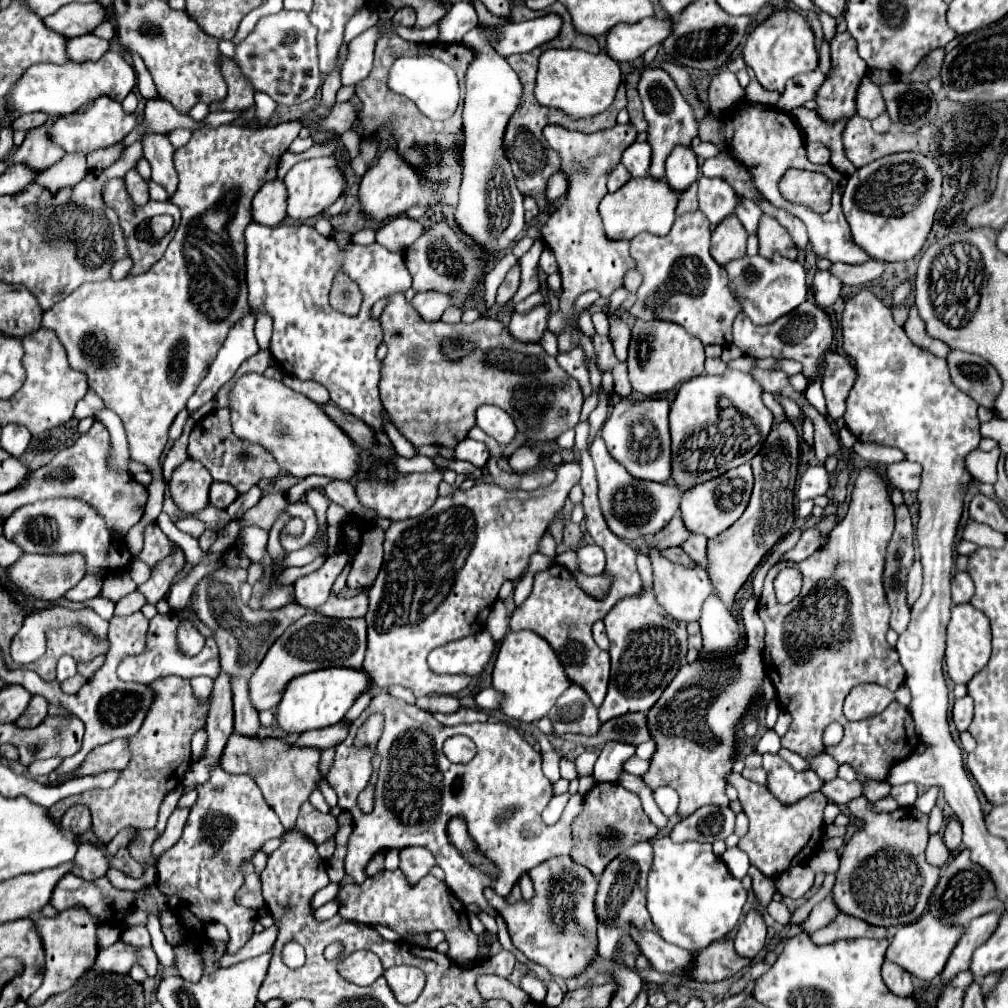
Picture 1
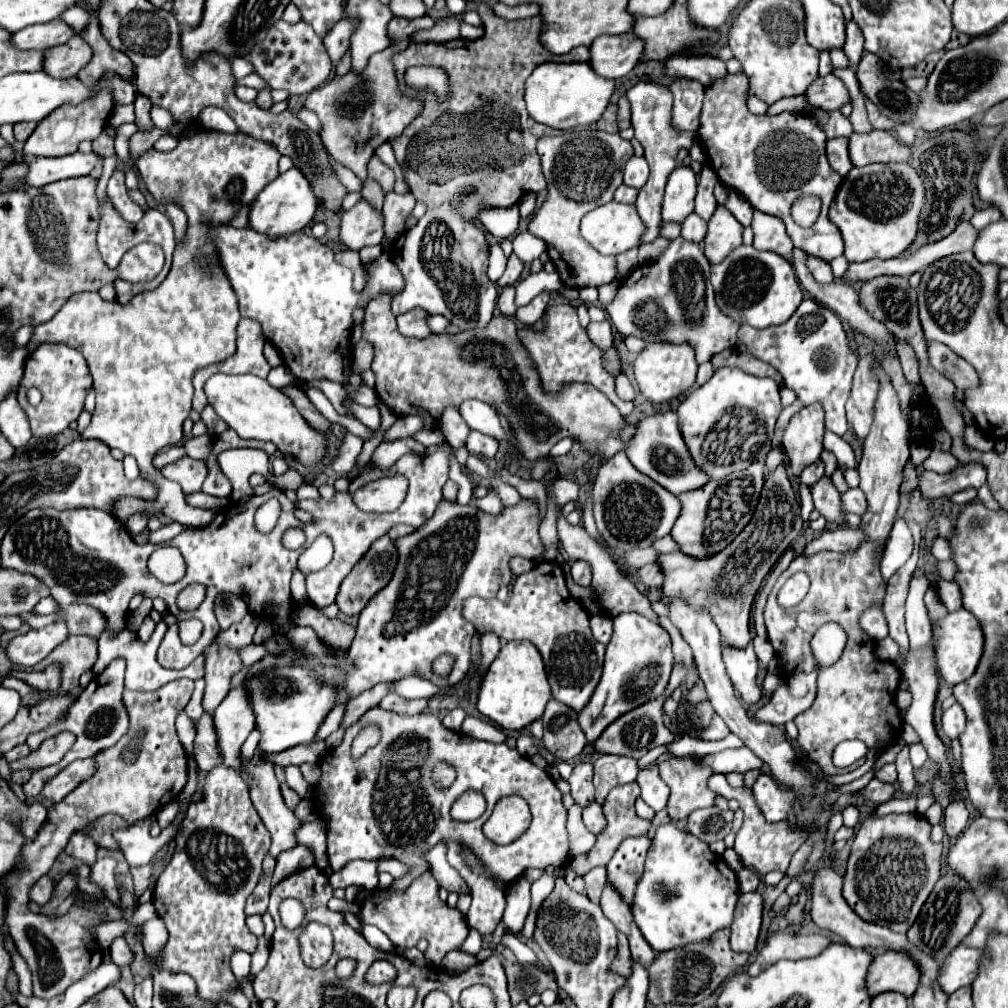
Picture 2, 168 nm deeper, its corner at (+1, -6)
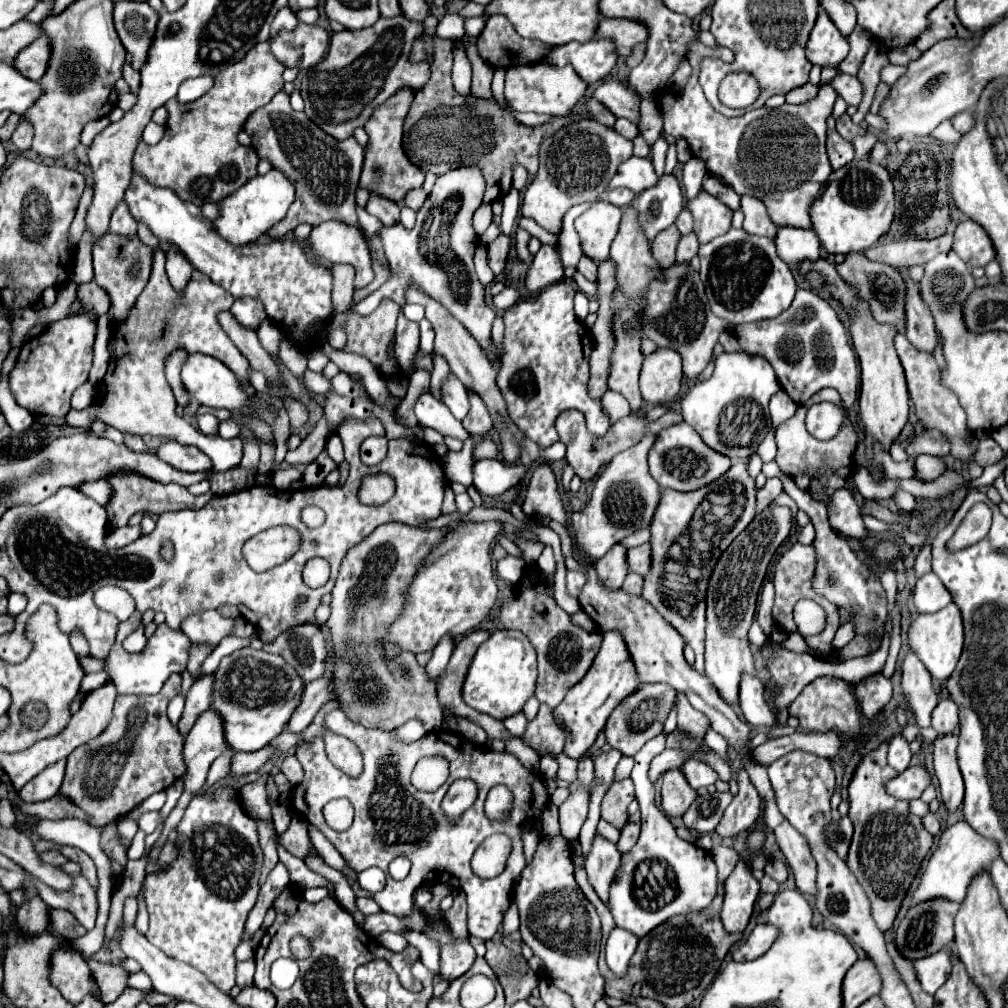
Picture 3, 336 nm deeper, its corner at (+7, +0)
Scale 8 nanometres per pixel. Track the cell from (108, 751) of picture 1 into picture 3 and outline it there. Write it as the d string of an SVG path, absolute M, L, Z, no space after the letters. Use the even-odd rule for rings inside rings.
M60 760L60 762L52 764L52 768L40 772L40 776L32 778L18 792L18 796L24 802L42 802L42 800L48 800L48 798L56 796L58 790L60 790L60 784L64 780L64 766L66 766L66 760Z

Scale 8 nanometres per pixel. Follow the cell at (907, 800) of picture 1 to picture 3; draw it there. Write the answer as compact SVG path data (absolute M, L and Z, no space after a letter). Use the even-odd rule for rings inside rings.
M898 724L898 730L894 732L894 736L892 736L890 744L888 744L888 764L896 772L904 772L908 768L908 764L910 764L910 758L912 758L910 746L902 738L902 730L900 730L900 724Z

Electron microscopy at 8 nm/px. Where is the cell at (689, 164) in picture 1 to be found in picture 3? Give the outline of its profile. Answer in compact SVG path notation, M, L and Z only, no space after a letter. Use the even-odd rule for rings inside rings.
M660 176L660 184L656 188L648 188L648 192L638 194L632 200L632 208L638 212L638 222L648 242L662 230L666 230L682 212L684 196L680 182L670 176Z

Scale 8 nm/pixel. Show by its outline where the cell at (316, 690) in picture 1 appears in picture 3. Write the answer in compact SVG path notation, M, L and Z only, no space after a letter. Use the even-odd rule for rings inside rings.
M248 646L220 660L220 666L214 672L210 710L222 718L224 738L232 750L256 752L286 728L300 702L302 690L304 684L290 664L276 654L266 654Z

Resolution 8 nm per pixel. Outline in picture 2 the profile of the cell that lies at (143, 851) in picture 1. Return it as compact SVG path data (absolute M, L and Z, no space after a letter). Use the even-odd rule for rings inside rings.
M106 814L102 816L94 828L86 830L88 836L94 838L94 842L106 850L120 850L120 844L114 840L116 830L126 830L128 822L124 818L118 818L116 814Z

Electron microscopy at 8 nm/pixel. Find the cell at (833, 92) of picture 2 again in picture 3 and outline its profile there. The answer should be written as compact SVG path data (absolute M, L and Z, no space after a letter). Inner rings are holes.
M840 74L832 80L832 86L836 88L838 96L842 96L848 104L858 106L862 102L862 84L858 80L858 76L852 74Z

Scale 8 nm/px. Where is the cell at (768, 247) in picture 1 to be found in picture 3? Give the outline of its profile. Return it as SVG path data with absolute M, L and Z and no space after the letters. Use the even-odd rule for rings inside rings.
M742 196L742 212L744 212L744 230L748 234L774 238L776 226L772 220L768 220L768 212L762 204L762 200L756 200L754 196Z

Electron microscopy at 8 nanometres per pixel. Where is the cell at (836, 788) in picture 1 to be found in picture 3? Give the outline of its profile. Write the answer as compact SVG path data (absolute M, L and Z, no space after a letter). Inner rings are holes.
M916 764L906 768L902 774L898 774L894 780L886 784L888 794L900 798L900 800L914 800L920 798L922 792L930 786L932 776L924 764Z

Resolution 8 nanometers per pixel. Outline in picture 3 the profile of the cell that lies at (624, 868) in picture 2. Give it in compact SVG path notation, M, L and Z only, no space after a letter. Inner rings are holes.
M630 820L630 822L622 828L622 836L620 836L620 840L618 840L618 850L620 850L622 854L628 852L628 850L636 844L638 836L640 836L640 824Z

